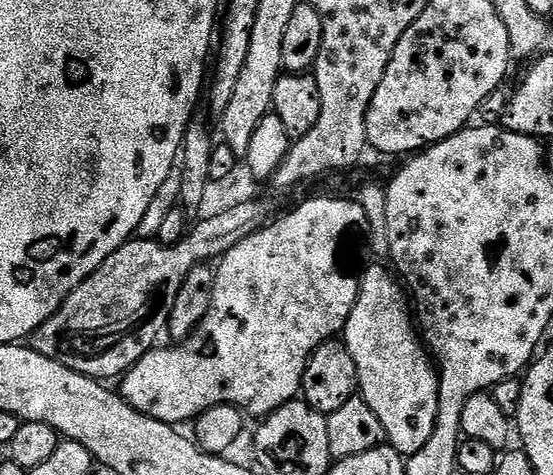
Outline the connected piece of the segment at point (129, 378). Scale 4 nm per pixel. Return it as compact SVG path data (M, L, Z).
M314 197L311 201L306 201L303 205L298 205L290 214L279 216L270 222L266 228L248 235L236 247L232 247L216 265L216 291L212 291L212 307L208 307L208 315L197 327L187 341L180 341L171 344L171 349L155 347L146 352L143 357L134 364L121 378L120 395L128 402L133 409L148 415L152 419L162 421L166 425L175 427L181 426L181 421L193 422L201 413L208 411L217 405L235 405L242 410L243 414L254 416L254 419L267 417L272 411L284 407L284 403L295 400L301 394L304 371L310 362L310 356L322 346L325 341L335 340L345 330L348 319L352 315L352 307L358 298L359 274L346 269L346 265L338 256L342 253L342 237L346 237L350 232L358 233L367 228L366 216L359 206L357 200L341 201L338 197Z

